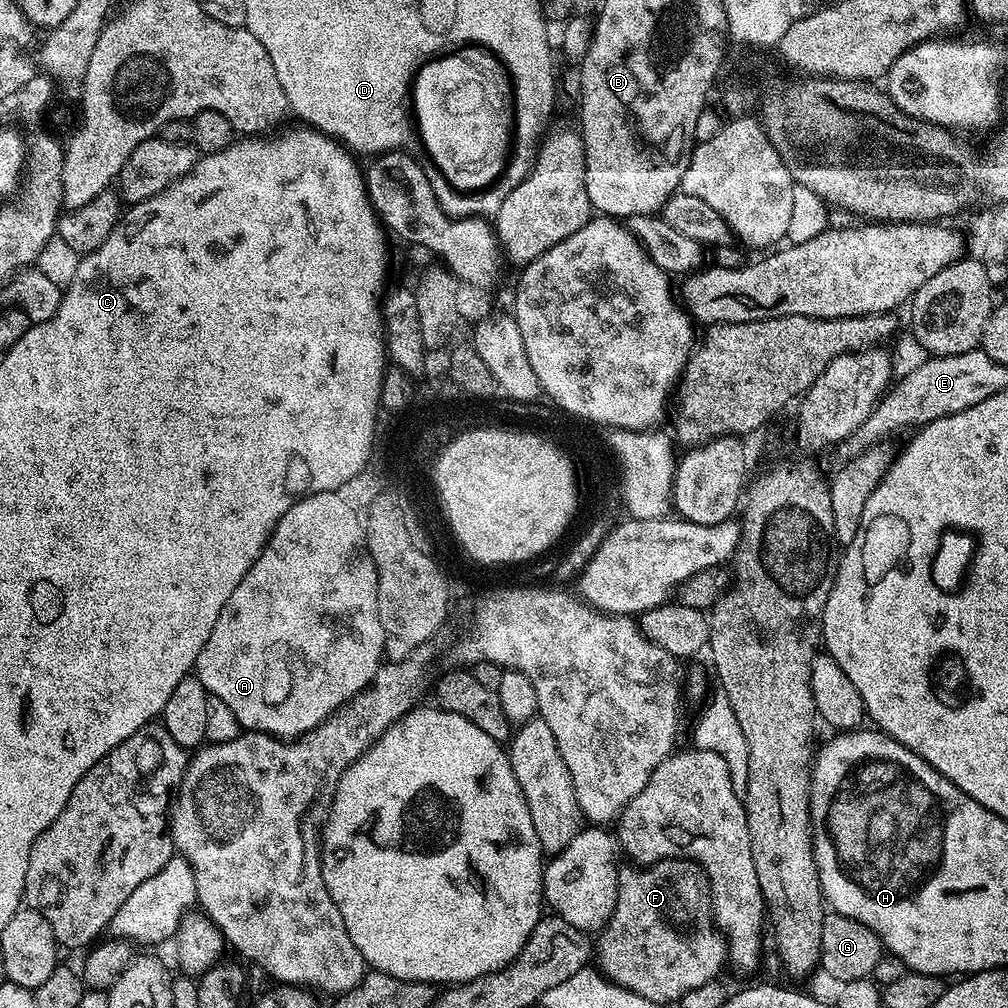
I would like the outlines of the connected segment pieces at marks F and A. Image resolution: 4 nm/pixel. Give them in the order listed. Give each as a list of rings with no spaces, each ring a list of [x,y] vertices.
[[[659,860],[656,864],[632,866],[628,872],[628,884],[621,883],[617,887],[616,905],[612,911],[612,916],[604,925],[599,936],[598,943],[594,948],[595,959],[597,961],[600,959],[599,971],[618,986],[634,990],[636,994],[642,994],[644,998],[650,998],[650,1002],[658,1002],[662,1006],[675,1005],[686,994],[690,994],[690,990],[694,990],[697,986],[706,986],[706,982],[717,979],[721,975],[719,972],[726,968],[728,959],[728,941],[724,939],[723,932],[717,928],[712,911],[712,887],[708,885],[708,874],[704,871],[703,864],[697,864],[695,860]]]
[[[339,491],[314,492],[311,496],[303,496],[276,523],[276,528],[268,538],[268,543],[260,552],[260,557],[253,562],[250,570],[234,586],[234,594],[230,594],[230,602],[222,606],[222,614],[218,614],[218,622],[214,622],[214,630],[210,630],[210,638],[206,638],[206,646],[202,646],[202,654],[198,654],[194,675],[202,682],[213,701],[221,700],[228,707],[228,712],[241,725],[241,729],[249,732],[266,732],[281,740],[294,740],[314,730],[328,716],[333,716],[341,706],[355,698],[366,685],[372,683],[379,670],[384,654],[384,631],[378,618],[378,602],[376,601],[377,574],[372,556],[366,543],[366,528],[356,517],[356,512],[340,497]]]

